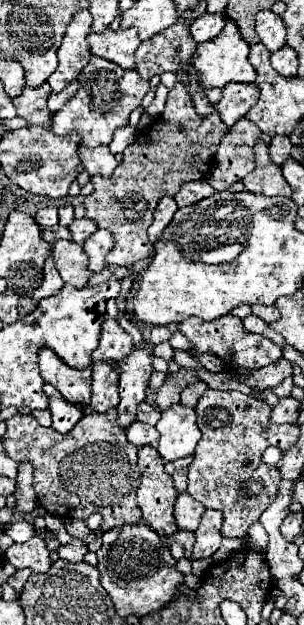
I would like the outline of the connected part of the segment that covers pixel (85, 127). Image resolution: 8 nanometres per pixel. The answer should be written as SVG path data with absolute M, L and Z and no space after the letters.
M91 56L89 64L81 70L77 78L79 90L75 96L71 96L65 106L53 114L53 134L67 136L71 132L77 132L81 142L79 146L85 148L97 148L97 146L109 146L113 132L117 128L123 128L129 124L129 114L139 108L143 96L149 90L149 80L143 80L139 72L125 70L117 66L115 62L109 62L99 56Z

